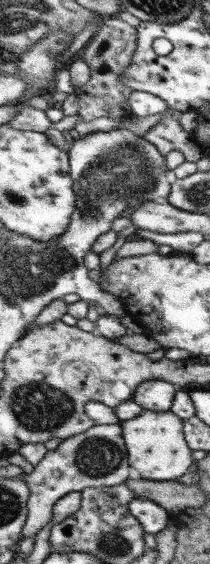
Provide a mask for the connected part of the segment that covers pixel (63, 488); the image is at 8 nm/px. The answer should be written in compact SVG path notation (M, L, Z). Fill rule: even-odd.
M119 424L94 425L85 433L67 438L33 467L29 474L22 473L19 478L30 487L29 518L22 532L22 539L40 533L54 516L58 500L72 492L84 492L90 488L118 486L130 478L130 461L123 428Z

